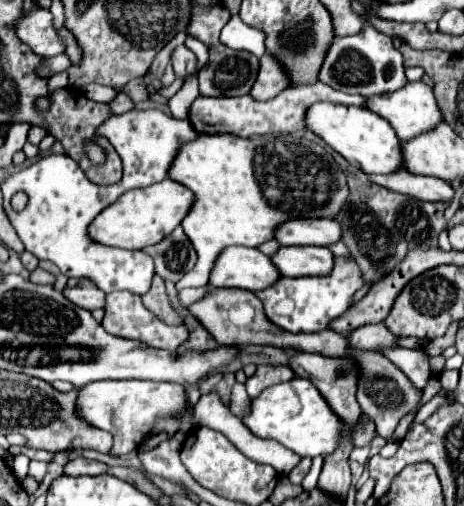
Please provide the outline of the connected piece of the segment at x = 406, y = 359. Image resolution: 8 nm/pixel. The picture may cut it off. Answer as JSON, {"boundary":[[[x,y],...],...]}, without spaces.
{"boundary":[[[384,348],[382,353],[410,379],[416,389],[424,389],[432,371],[428,369],[426,353],[423,350],[407,348]]]}

